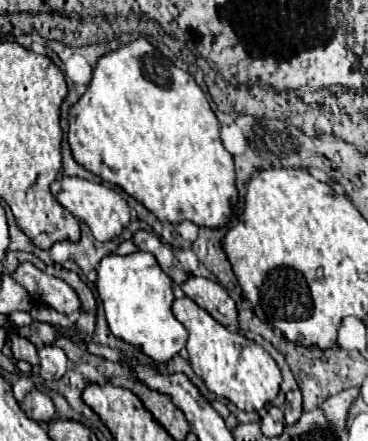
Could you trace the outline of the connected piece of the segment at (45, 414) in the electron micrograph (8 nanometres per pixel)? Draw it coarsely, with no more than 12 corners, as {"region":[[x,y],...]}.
{"region":[[32,389],[20,403],[22,411],[38,421],[56,417],[52,399]]}

